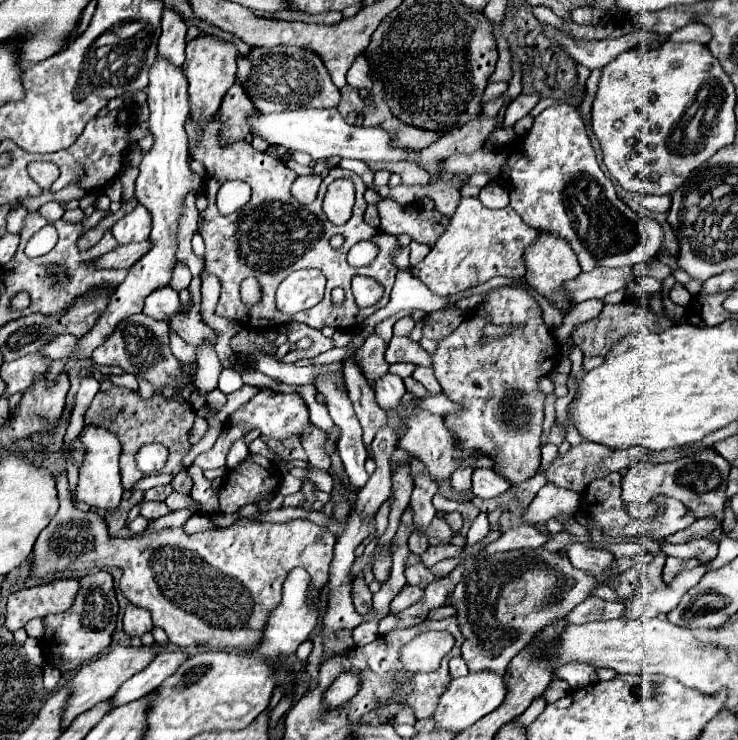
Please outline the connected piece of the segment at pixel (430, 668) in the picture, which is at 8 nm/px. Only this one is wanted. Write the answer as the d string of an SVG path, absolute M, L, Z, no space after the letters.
M422 632L400 650L400 660L412 673L434 672L440 660L452 650L454 638L448 632Z

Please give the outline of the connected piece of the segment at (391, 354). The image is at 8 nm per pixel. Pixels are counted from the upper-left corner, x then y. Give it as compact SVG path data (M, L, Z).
M394 336L390 340L390 346L386 350L386 360L390 364L394 364L394 362L414 362L417 365L432 367L430 355L422 350L420 344L412 342L410 338L398 338L398 336Z

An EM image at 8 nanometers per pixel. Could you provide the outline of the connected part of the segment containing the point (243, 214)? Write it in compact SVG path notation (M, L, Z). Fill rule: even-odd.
M214 116L210 120L210 124L206 124L206 128L202 128L202 138L198 140L198 144L190 144L190 158L200 160L206 166L206 172L208 172L208 178L206 178L208 208L202 210L200 216L198 216L198 232L206 242L206 254L204 254L206 272L214 274L220 280L220 286L222 286L220 300L216 304L216 314L218 316L242 322L244 304L238 298L238 286L248 276L258 278L258 282L262 286L262 302L258 306L254 306L254 308L246 308L248 326L258 324L258 328L260 328L262 324L282 326L282 324L288 324L288 322L304 322L310 328L318 328L318 330L322 330L324 326L332 326L336 330L350 330L354 326L354 332L358 332L360 324L372 312L376 312L378 308L384 308L388 304L390 290L392 290L394 278L396 278L394 266L390 264L390 256L394 254L394 248L398 248L398 240L392 238L390 234L378 230L378 228L368 226L364 222L366 206L362 206L362 204L354 206L352 218L344 226L334 226L326 218L326 214L322 212L324 182L332 182L336 178L350 178L354 182L354 186L356 186L356 198L364 198L366 186L364 186L360 176L356 176L350 170L332 168L330 174L322 180L322 188L320 188L320 194L318 194L316 202L300 204L290 194L290 186L296 180L296 172L286 168L286 164L280 158L272 158L272 156L268 156L264 152L258 152L248 142L238 142L238 144L230 144L230 146L220 146L218 144L218 116ZM228 180L242 180L248 186L252 186L252 204L242 206L234 214L222 216L218 212L218 208L216 208L216 192ZM334 234L344 236L342 248L332 248L330 246L330 238ZM360 240L374 242L378 246L378 256L366 268L352 268L346 262L346 254ZM302 268L318 268L318 270L322 270L322 274L328 280L324 298L322 298L320 304L316 304L310 310L298 312L294 316L282 314L282 312L278 312L278 308L274 304L276 286L290 272L302 270ZM370 268L372 268L372 276L370 276ZM356 274L370 276L384 288L384 296L370 308L358 308L356 302L354 302L350 282L352 282L352 278ZM336 286L342 286L346 290L346 298L344 298L344 302L340 306L334 306L332 296L330 296L332 288L336 288Z

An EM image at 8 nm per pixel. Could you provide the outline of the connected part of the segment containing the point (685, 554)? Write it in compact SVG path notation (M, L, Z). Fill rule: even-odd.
M658 540L658 544L666 556L674 556L674 558L682 558L682 560L696 558L700 562L708 562L708 560L714 560L718 554L718 544L712 540L686 542L686 544L662 544L662 540Z

